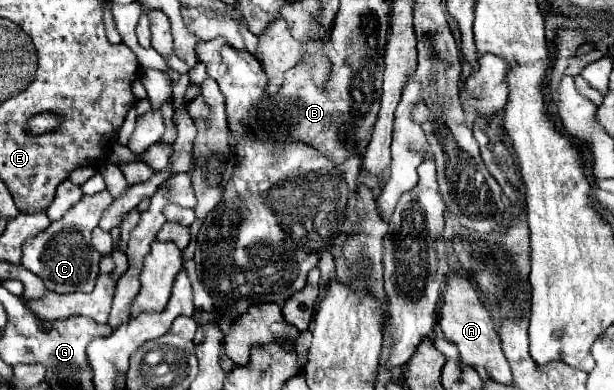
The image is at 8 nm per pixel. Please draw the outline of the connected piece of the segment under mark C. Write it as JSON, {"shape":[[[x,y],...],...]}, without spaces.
{"shape":[[[101,191],[97,195],[83,195],[75,207],[71,207],[59,221],[51,223],[43,233],[35,239],[29,239],[23,245],[21,265],[41,277],[49,291],[55,293],[91,293],[95,279],[99,275],[99,259],[101,255],[91,247],[91,231],[97,227],[103,217],[105,207],[113,203],[109,191]]]}

